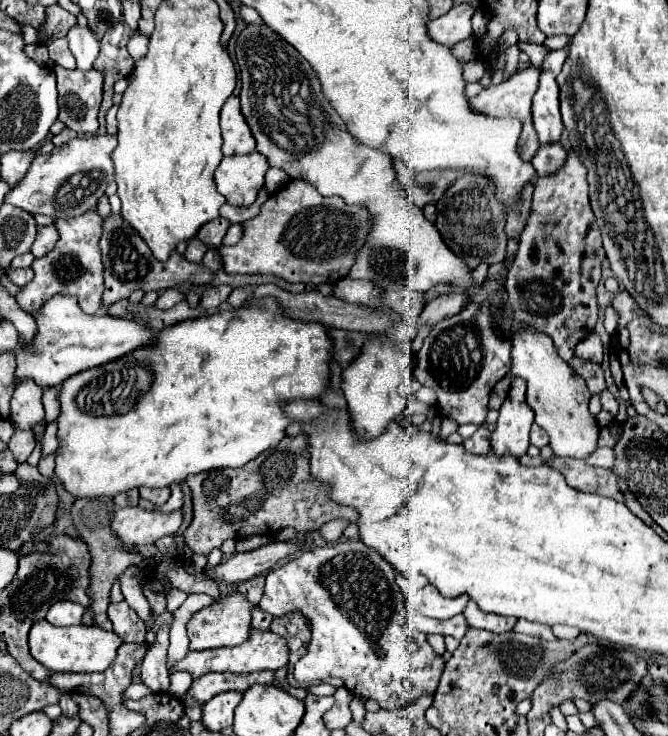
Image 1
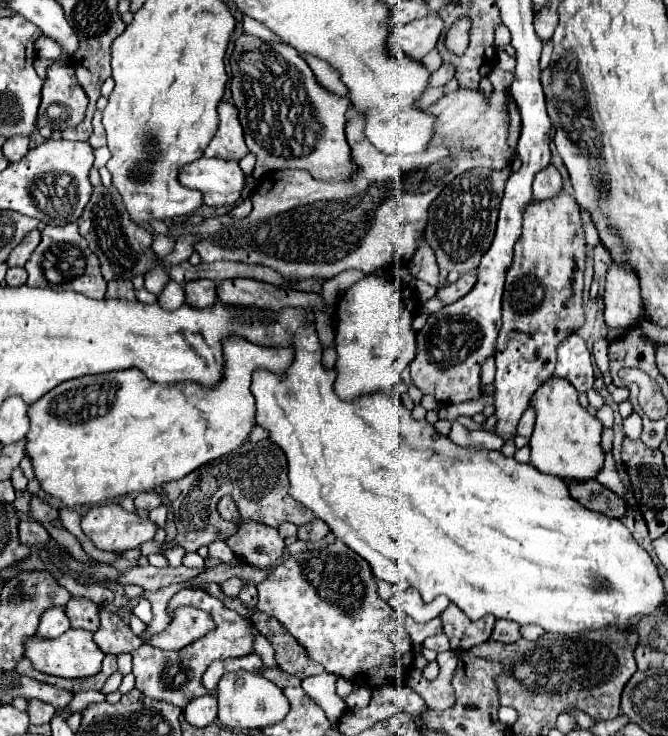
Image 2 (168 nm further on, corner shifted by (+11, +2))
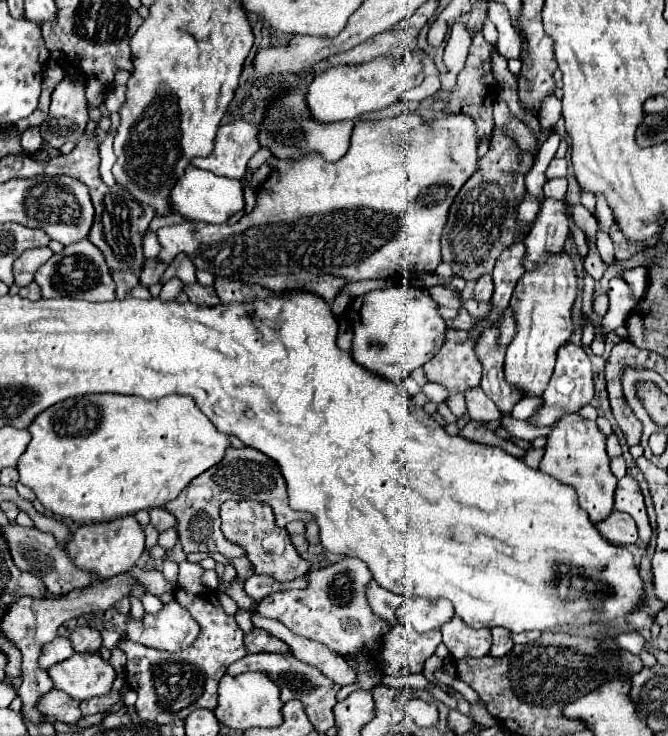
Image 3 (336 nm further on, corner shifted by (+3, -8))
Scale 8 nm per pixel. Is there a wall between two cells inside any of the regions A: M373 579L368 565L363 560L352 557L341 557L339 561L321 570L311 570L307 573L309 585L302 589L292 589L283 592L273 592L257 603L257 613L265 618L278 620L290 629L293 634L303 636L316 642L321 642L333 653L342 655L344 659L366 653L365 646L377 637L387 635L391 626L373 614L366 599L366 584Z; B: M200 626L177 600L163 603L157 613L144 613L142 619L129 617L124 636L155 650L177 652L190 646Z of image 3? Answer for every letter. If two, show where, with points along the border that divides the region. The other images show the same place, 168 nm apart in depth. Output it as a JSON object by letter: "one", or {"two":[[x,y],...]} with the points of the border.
{"A":"one","B":"one"}

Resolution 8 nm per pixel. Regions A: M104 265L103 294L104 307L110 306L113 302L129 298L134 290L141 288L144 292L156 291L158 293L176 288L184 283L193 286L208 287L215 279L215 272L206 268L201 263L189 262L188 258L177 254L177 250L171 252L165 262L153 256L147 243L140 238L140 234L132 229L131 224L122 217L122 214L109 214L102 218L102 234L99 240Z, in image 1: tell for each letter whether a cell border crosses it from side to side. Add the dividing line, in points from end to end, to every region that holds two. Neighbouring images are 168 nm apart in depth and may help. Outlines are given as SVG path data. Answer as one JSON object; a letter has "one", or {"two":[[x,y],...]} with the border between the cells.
{"A":"one"}

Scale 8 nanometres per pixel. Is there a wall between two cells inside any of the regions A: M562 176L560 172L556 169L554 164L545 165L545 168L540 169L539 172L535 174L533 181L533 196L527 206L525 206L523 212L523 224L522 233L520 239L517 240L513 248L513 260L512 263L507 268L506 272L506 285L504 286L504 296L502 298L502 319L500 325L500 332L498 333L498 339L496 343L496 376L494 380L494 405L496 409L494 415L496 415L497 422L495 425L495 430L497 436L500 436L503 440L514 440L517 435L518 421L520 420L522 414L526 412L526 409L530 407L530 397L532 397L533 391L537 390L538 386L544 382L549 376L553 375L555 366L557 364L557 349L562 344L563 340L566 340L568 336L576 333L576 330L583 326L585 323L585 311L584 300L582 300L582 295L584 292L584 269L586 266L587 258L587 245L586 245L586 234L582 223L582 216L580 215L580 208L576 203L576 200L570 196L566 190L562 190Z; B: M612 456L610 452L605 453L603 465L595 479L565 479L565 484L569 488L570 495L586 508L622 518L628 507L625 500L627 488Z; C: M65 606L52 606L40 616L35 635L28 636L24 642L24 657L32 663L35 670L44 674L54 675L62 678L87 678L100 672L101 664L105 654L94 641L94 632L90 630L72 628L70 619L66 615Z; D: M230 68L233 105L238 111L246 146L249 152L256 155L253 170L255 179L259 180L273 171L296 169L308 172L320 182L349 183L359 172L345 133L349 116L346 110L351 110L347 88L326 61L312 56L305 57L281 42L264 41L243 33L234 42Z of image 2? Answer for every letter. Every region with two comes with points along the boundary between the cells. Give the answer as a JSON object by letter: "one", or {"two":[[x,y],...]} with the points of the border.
{"A":{"two":[[561,188],[555,196],[533,199]]},"B":{"two":[[594,479],[597,479],[604,486],[611,488],[624,499]]},"C":{"two":[[71,627],[55,637],[34,635]]},"D":{"two":[[305,57],[304,59],[315,77],[325,87],[338,95],[346,97]]}}

